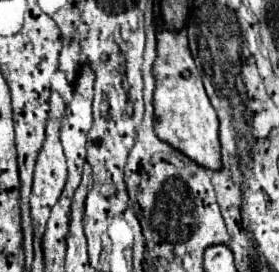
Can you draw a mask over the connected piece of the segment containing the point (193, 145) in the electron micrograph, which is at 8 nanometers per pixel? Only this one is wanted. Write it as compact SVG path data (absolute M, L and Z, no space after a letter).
M187 30L157 32L157 60L153 64L155 76L155 134L169 146L181 150L199 166L221 170L221 146L217 138L219 120L205 94L201 74L193 62L187 46Z

